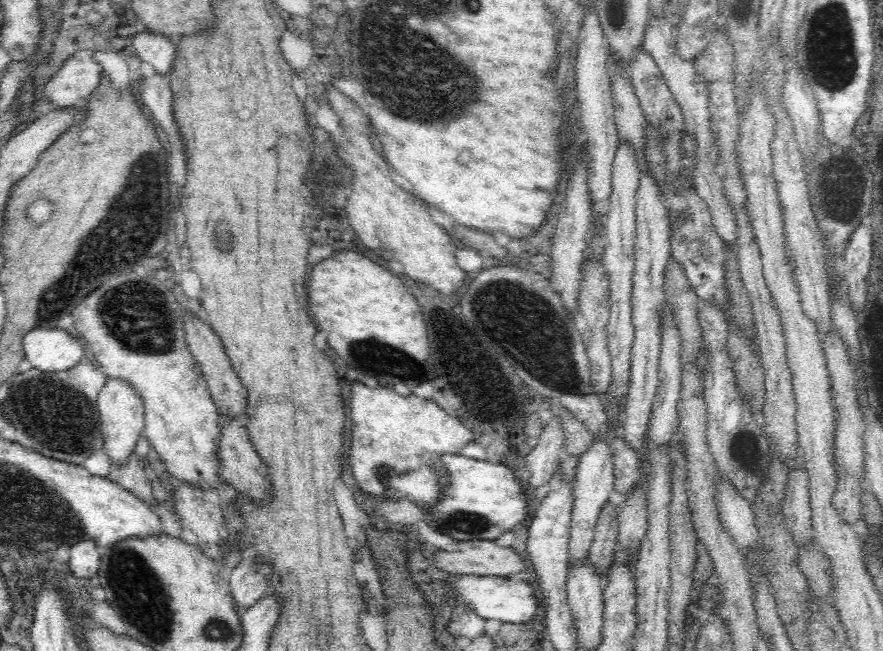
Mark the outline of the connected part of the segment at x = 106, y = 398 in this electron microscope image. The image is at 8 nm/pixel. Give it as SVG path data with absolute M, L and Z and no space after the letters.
M109 378L100 392L97 413L102 433L102 449L109 464L120 468L128 464L129 456L134 453L138 438L143 435L144 410L136 390L126 381Z

